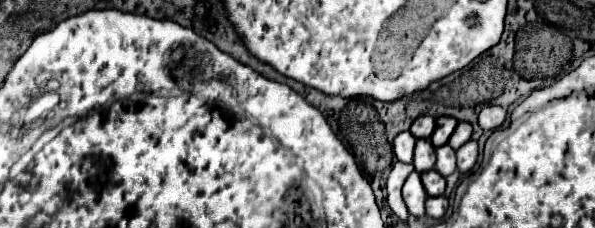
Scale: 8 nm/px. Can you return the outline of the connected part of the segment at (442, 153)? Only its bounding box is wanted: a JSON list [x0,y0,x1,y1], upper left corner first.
[436,145,456,177]

